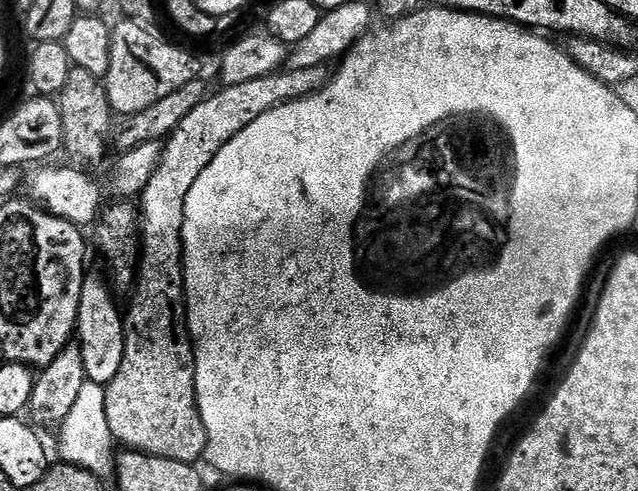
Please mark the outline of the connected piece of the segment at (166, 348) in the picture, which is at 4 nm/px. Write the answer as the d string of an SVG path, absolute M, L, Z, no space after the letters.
M325 66L298 70L287 68L259 80L214 89L199 104L195 104L195 108L191 108L187 116L183 116L179 128L175 128L175 132L164 140L159 168L155 168L155 176L151 176L147 188L143 188L139 196L141 256L137 263L133 299L129 302L129 311L126 309L123 314L123 364L119 364L115 380L111 380L105 387L107 423L113 433L114 443L121 445L122 442L122 447L131 450L190 464L200 463L204 454L206 457L211 446L211 434L203 424L197 403L197 361L193 355L193 336L189 332L189 312L185 309L185 249L181 239L181 229L185 223L185 197L187 192L191 192L195 180L203 176L203 168L207 168L207 164L211 164L211 160L219 156L219 148L223 148L223 144L239 136L239 132L243 132L247 124L255 124L259 116L271 112L277 106L298 102L300 98L316 94L330 81L331 74L327 71Z

